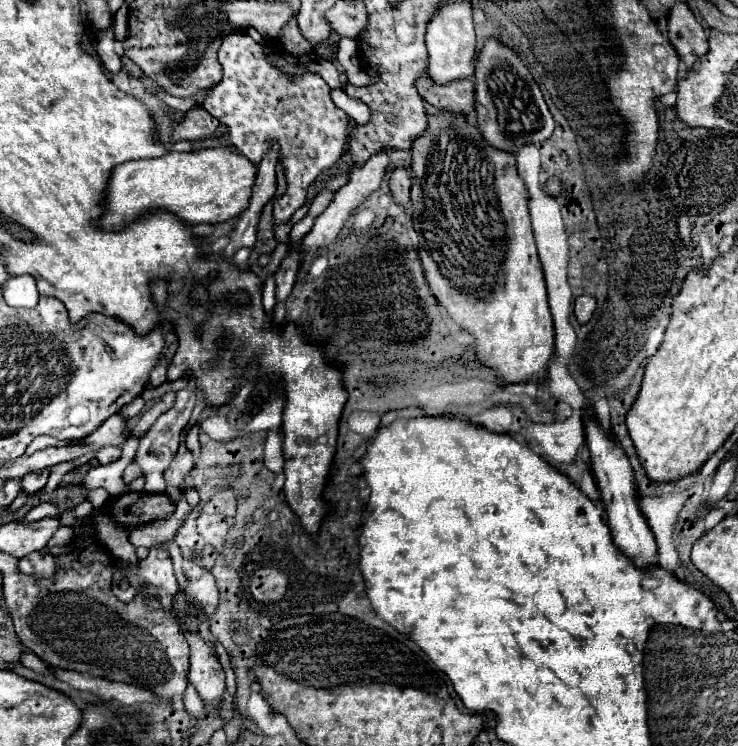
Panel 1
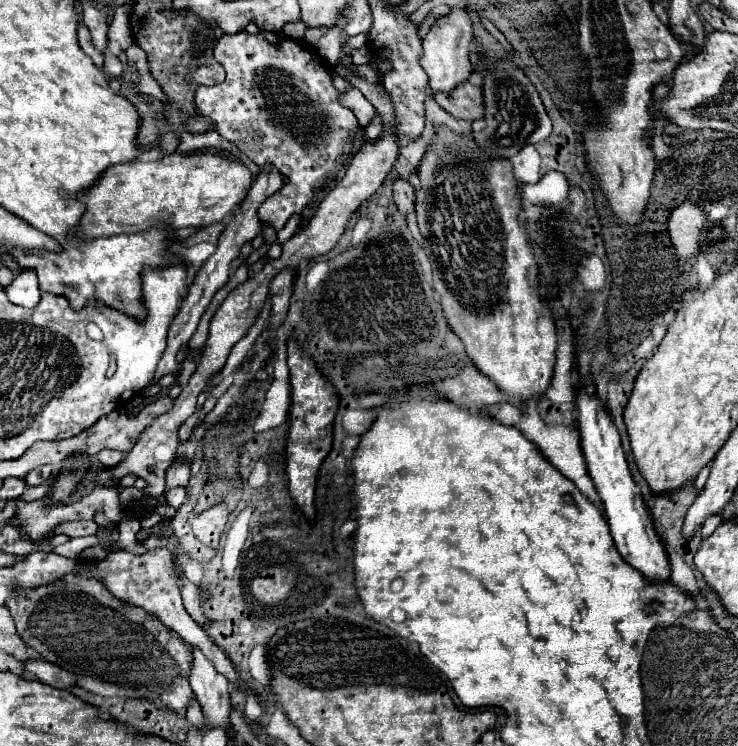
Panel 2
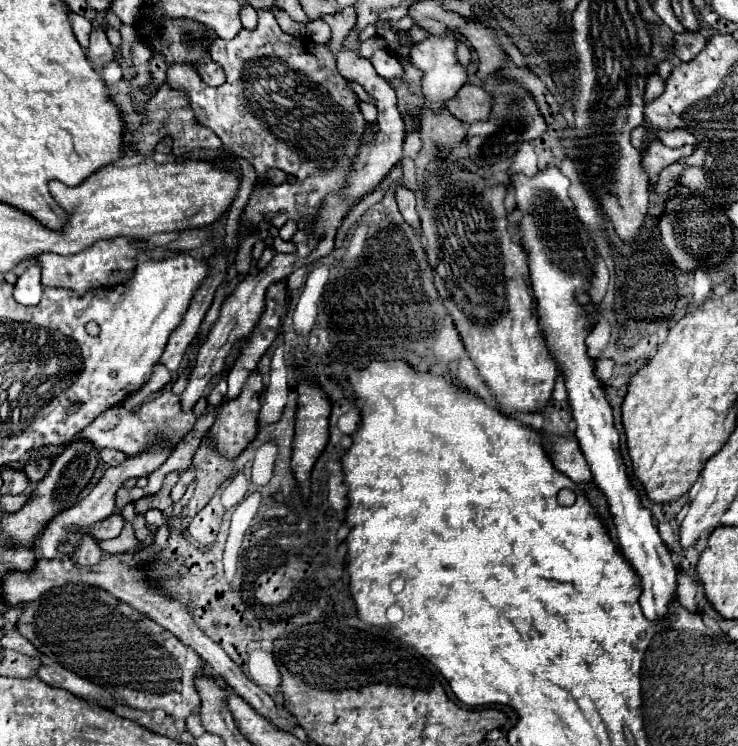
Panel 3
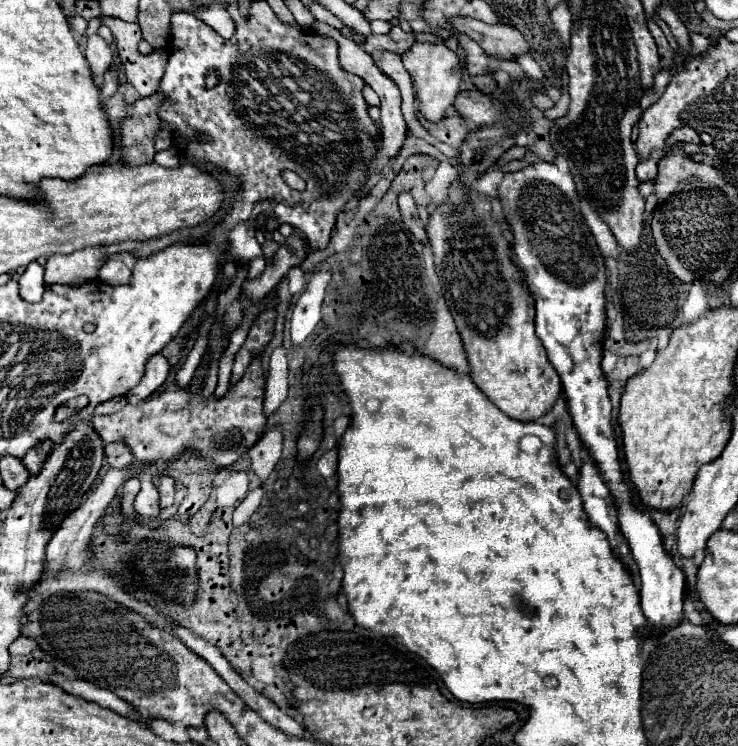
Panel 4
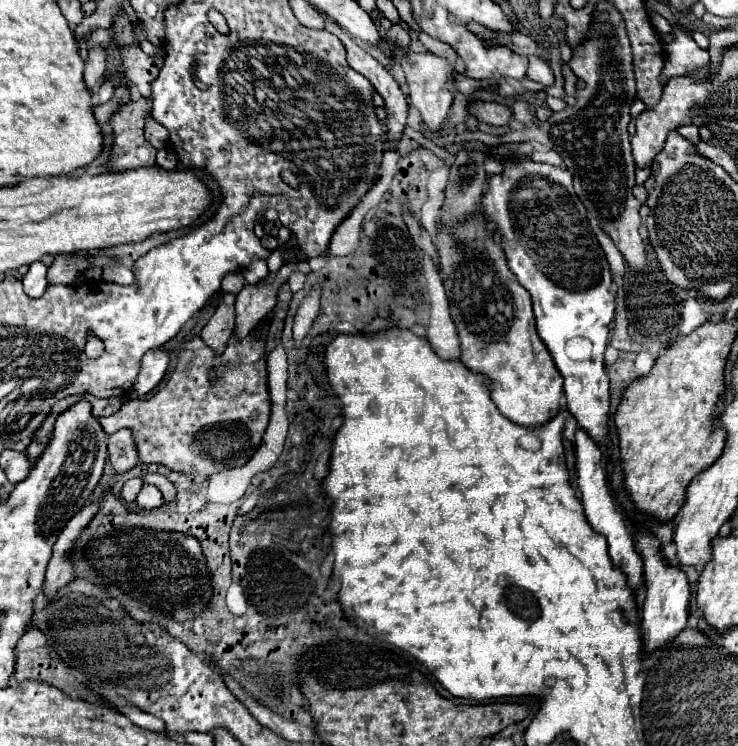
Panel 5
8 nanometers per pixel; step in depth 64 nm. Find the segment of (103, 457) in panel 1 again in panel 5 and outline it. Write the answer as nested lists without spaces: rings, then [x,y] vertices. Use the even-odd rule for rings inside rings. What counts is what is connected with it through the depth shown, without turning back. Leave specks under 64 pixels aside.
[[[122,428],[108,436],[108,456],[118,474],[124,474],[138,464],[138,450],[130,428]]]

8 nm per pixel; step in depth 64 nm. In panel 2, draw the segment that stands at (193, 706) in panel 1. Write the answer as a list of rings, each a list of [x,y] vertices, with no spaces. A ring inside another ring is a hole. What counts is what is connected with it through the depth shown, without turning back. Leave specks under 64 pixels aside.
[[[196,700],[192,702],[192,706],[190,706],[190,708],[188,708],[188,712],[186,712],[186,720],[188,720],[192,726],[196,726],[198,730],[202,730],[204,716],[202,716],[202,710],[200,710],[200,706],[198,706],[198,702],[196,702]]]

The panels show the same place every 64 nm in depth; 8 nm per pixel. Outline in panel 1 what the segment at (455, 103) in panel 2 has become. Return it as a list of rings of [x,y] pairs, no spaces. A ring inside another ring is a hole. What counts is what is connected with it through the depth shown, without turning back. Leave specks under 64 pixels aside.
[[[424,74],[424,80],[420,80],[420,96],[424,96],[426,102],[440,110],[474,116],[476,112],[476,100],[474,100],[474,82],[470,80],[456,80],[456,84],[446,86],[434,86],[432,80]]]

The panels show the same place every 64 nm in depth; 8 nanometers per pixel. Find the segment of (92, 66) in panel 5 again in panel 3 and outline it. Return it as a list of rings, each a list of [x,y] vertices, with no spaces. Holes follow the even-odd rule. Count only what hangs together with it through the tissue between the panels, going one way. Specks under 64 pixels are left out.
[[[102,28],[92,30],[86,56],[88,56],[88,60],[92,62],[92,66],[94,66],[96,70],[102,70],[110,60],[114,60],[116,54],[114,54],[112,44],[108,42],[108,38],[106,38],[106,34],[104,34]]]

